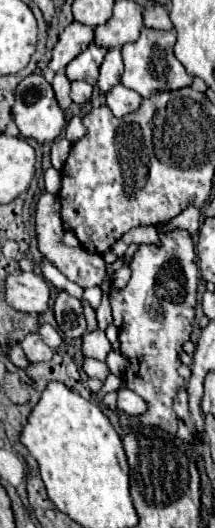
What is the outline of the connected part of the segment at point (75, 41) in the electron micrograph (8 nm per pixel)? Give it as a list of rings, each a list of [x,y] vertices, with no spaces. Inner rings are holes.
[[[80,22],[68,24],[52,50],[50,68],[54,72],[64,70],[70,60],[74,60],[80,52],[84,52],[90,46],[92,40],[94,40],[94,30],[90,26],[84,26]]]

